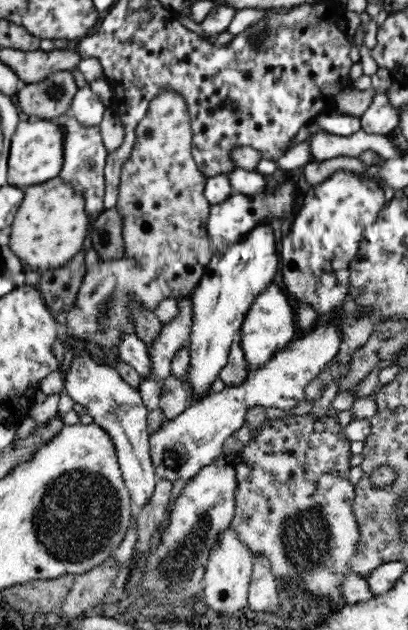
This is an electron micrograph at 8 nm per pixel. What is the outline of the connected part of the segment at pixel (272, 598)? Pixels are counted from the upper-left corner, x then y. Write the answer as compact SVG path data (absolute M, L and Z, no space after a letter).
M263 554L252 556L253 573L249 585L247 602L256 614L273 614L280 612L279 590L276 590L276 579L272 574L269 560Z

